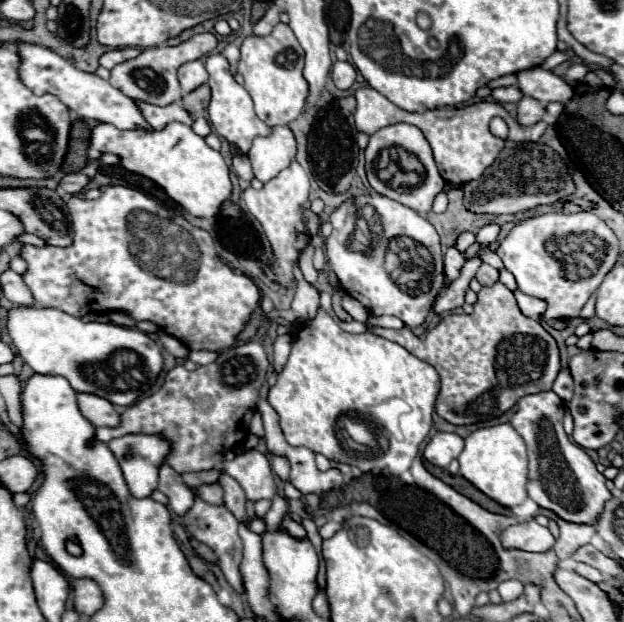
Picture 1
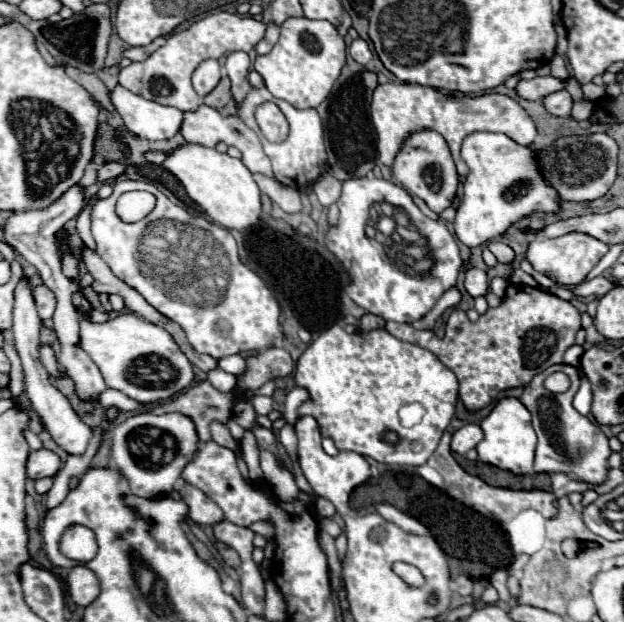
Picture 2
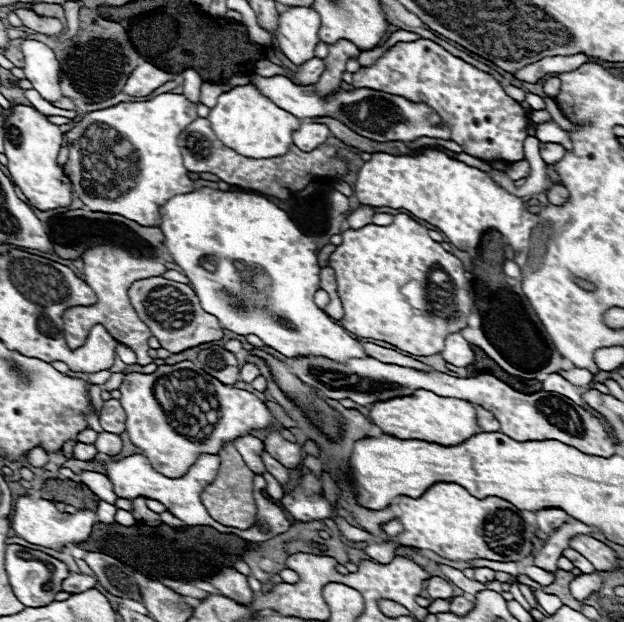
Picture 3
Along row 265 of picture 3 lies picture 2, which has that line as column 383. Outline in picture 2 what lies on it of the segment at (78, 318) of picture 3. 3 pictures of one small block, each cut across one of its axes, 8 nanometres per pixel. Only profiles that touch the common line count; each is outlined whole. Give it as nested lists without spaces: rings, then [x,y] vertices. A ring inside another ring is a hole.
[[[388,82],[388,84],[380,84],[374,90],[370,116],[378,134],[378,162],[392,166],[408,134],[416,134],[416,130],[436,130],[448,142],[452,158],[458,168],[458,176],[462,178],[468,174],[468,166],[460,158],[460,142],[468,134],[476,130],[502,130],[504,134],[508,134],[512,140],[520,144],[532,144],[536,138],[536,126],[532,118],[526,114],[526,110],[518,104],[518,100],[506,94],[494,94],[494,92],[470,98],[464,94],[460,96],[442,94],[436,88],[416,86],[408,82]]]

